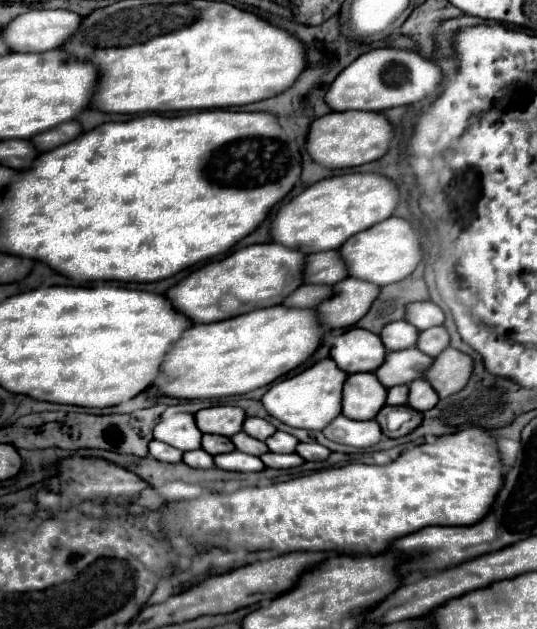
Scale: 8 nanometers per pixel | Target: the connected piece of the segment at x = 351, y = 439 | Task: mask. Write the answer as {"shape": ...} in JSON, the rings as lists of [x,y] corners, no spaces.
{"shape":[[[343,414],[333,418],[323,428],[325,438],[337,442],[337,444],[347,444],[347,446],[357,446],[357,448],[367,448],[373,446],[381,440],[381,430],[375,420],[351,420]]]}

